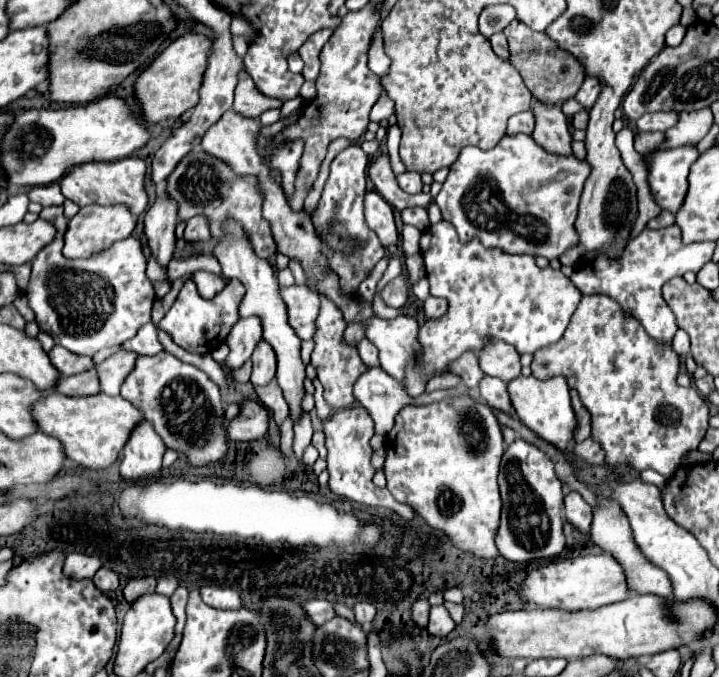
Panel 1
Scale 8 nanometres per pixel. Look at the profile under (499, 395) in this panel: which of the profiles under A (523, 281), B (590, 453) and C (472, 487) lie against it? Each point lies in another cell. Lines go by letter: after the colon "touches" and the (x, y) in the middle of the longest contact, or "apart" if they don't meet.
A: apart
B: apart
C: touches (486, 403)

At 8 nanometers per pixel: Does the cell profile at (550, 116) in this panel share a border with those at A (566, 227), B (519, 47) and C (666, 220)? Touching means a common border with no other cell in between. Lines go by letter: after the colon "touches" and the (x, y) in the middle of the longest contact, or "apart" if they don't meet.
A: touches (546, 150)
B: touches (546, 104)
C: apart

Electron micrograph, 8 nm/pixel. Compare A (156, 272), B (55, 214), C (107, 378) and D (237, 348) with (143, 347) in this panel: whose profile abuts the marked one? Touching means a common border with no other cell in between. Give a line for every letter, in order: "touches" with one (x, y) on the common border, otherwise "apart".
A: apart
B: touches (136, 334)
C: touches (131, 350)
D: apart

